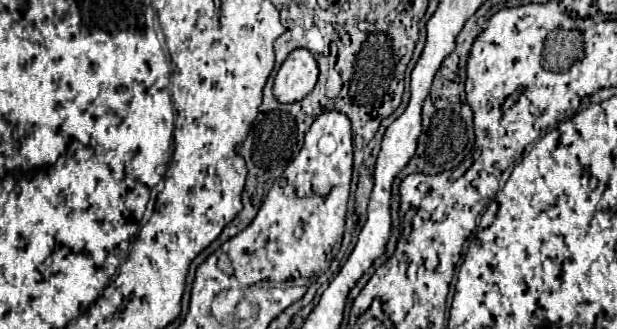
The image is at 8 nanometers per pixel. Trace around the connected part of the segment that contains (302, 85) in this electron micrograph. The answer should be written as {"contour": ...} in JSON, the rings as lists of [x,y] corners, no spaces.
{"contour":[[[298,48],[288,54],[274,78],[274,96],[282,104],[300,102],[316,86],[318,64],[312,54],[304,48]]]}

